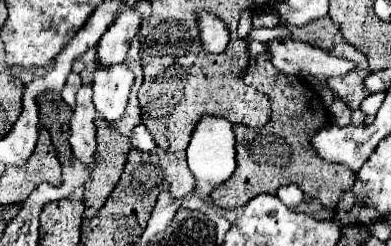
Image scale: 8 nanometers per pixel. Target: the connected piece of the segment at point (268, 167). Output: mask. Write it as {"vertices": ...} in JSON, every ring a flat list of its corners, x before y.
{"vertices":[[268,53,260,55,254,67,248,67,244,81,254,89,262,91,264,95,268,95,272,103,272,119,260,129,234,125,238,165,234,175,224,185,212,191,212,201,222,209,234,209,246,205,250,199,254,199,260,193,276,193,280,187,294,183,306,195,320,199,322,205,336,209,340,197,344,197,344,193,352,189,352,179,356,175,346,165,322,161,310,145,314,131,330,117,328,109,322,105,320,95,304,87,306,83,300,77,280,73,270,63]]}

